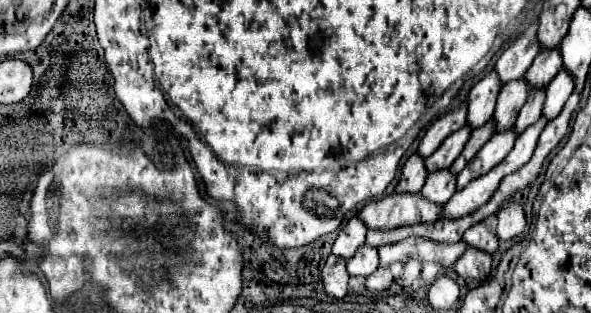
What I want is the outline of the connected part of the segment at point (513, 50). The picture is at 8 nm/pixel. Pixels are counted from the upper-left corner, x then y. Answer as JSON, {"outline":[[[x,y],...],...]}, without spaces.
{"outline":[[[532,22],[528,26],[528,30],[524,34],[520,34],[506,48],[506,52],[502,52],[502,56],[498,58],[494,70],[496,70],[502,84],[522,78],[526,74],[526,70],[530,68],[534,56],[540,52],[540,46],[536,40],[536,30],[538,30],[538,24]]]}

